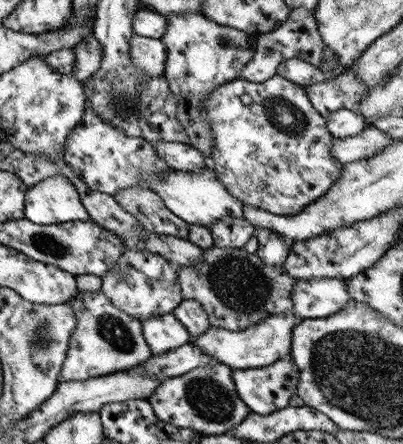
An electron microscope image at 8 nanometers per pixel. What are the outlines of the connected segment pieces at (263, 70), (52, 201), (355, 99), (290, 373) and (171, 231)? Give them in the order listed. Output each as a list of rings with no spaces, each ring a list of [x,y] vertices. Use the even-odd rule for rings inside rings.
[[[303,7],[290,8],[287,20],[283,21],[276,29],[254,36],[254,53],[250,61],[241,69],[239,79],[263,82],[276,74],[275,69],[280,60],[286,58],[299,58],[321,70],[329,70],[336,65],[337,56],[322,43],[318,33],[315,19]]]
[[[59,175],[26,187],[23,216],[38,225],[90,220],[73,185]]]
[[[351,70],[343,71],[334,80],[304,86],[309,103],[323,118],[335,110],[356,111],[365,90],[365,86]]]
[[[279,359],[264,367],[232,369],[231,376],[235,393],[250,412],[254,412],[255,414],[271,414],[275,410],[289,405],[288,400],[295,395],[298,370],[292,359]]]
[[[143,186],[122,188],[112,197],[125,212],[140,222],[145,231],[187,240],[190,224],[164,208],[163,201],[149,189]]]

